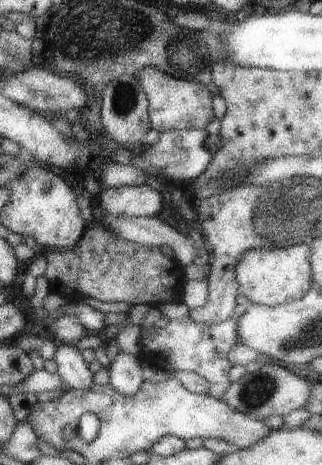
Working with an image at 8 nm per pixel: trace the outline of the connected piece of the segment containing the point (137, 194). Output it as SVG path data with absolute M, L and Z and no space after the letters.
M152 185L120 186L105 188L97 200L110 214L132 217L154 217L160 210L162 196L152 190Z

